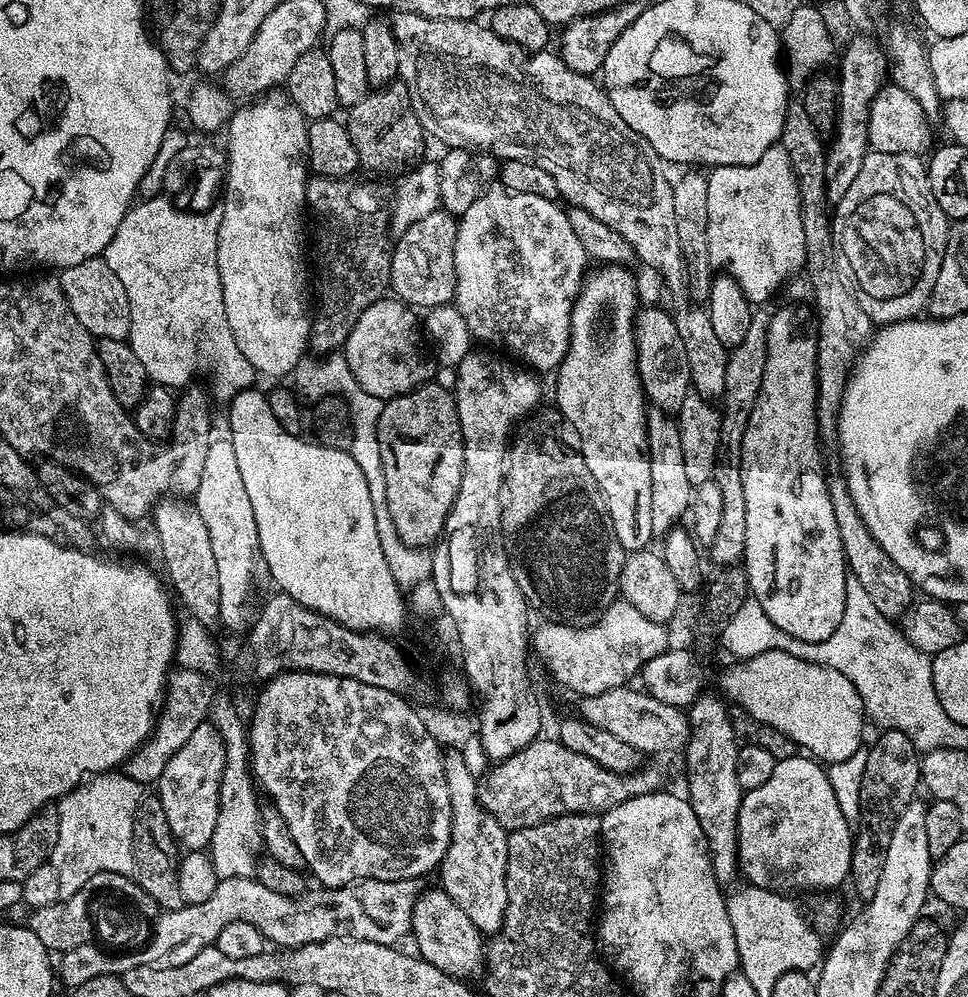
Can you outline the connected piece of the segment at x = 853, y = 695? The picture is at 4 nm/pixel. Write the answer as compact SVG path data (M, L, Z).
M792 656L792 741L826 764L845 761L862 747L866 713L861 695L844 674Z

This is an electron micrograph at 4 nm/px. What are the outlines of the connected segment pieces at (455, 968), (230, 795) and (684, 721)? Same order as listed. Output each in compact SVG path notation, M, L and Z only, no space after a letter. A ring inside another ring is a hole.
M424 890L413 904L410 940L416 943L415 951L430 966L457 978L479 977L484 967L482 936L475 926L458 910L458 906L442 890Z
M231 742L225 743L224 769L218 790L218 816L214 822L212 840L206 849L212 858L213 870L220 880L253 875L252 844L256 844L260 840L260 816L256 813L256 798L252 794L251 787L253 788L253 785L250 783L250 776L246 771L246 756L241 745L239 748L238 745L231 744Z
M623 686L598 695L585 696L579 703L579 717L601 732L611 734L620 742L632 746L641 754L664 752L667 748L679 749L688 739L688 717L683 711L666 702L659 702L651 693L630 690Z

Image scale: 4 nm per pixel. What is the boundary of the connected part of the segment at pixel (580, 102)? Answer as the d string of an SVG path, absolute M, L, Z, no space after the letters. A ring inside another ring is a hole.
M413 12L391 13L390 27L392 37L396 40L396 74L399 83L403 84L405 92L408 94L408 101L412 107L412 112L416 115L421 129L429 137L432 136L440 144L445 144L445 149L463 148L465 152L478 152L486 156L495 156L497 161L517 160L518 162L530 162L538 166L538 170L544 170L553 179L557 193L561 197L565 196L569 200L568 204L573 208L580 208L588 212L594 218L606 226L613 228L625 239L634 253L635 259L641 260L644 264L649 264L652 268L657 268L664 275L664 280L668 283L668 288L672 292L683 293L686 288L686 277L684 274L684 259L682 252L678 250L678 230L674 226L674 198L672 197L672 184L664 177L665 165L661 158L645 140L614 110L614 106L608 98L607 92L592 76L584 76L567 68L563 64L559 55L552 50L541 50L531 54L524 51L516 44L507 44L498 34L494 34L491 27L484 28L475 19L470 20L443 20L442 18L426 18Z

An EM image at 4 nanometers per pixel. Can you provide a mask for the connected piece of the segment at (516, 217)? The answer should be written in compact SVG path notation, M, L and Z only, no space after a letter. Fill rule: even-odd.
M492 191L481 192L458 216L456 237L452 242L454 307L472 340L481 340L484 344L493 344L521 356L525 360L521 361L529 369L550 370L559 363L567 347L572 302L585 275L584 263L588 264L590 259L571 230L567 213L557 207L556 200L547 200L538 194Z

